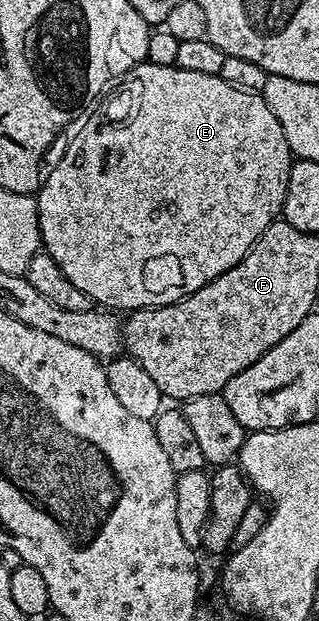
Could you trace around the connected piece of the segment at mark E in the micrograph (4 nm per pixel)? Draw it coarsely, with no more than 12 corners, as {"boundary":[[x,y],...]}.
{"boundary":[[136,65],[35,194],[105,311],[173,305],[281,217],[260,93]]}

